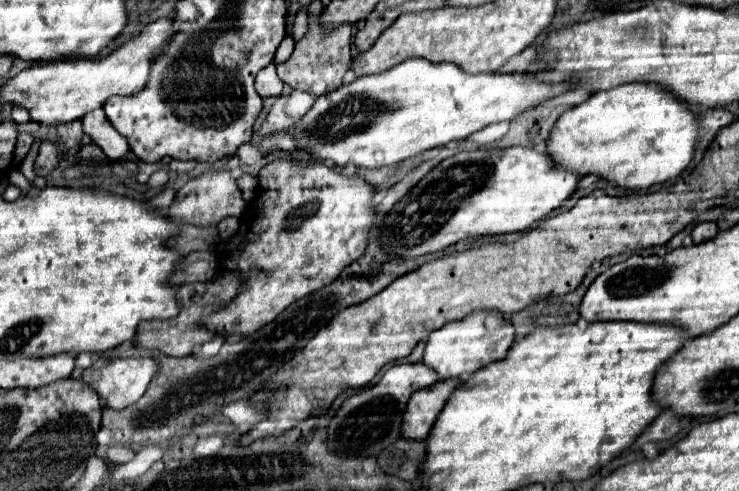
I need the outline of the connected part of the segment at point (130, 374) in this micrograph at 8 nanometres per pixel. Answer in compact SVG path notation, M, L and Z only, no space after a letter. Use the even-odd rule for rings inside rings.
M146 356L146 358L112 358L112 360L100 358L88 370L84 370L82 380L86 384L90 384L102 400L106 400L106 406L110 406L114 410L122 410L130 404L136 404L142 398L150 380L156 376L156 372L158 372L158 360L150 358L150 356Z

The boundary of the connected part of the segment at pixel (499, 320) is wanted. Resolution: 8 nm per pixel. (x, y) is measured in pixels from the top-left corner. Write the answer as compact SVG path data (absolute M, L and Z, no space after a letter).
M474 312L466 316L464 320L450 322L444 328L436 330L430 334L426 348L424 348L424 358L422 364L428 366L438 374L440 380L448 378L468 378L480 368L488 366L490 362L502 360L508 352L508 348L514 342L514 328L506 316L500 312Z

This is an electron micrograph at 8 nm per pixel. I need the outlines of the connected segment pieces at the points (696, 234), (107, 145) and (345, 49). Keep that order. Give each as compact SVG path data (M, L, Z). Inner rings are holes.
M700 222L692 230L692 240L694 240L694 244L700 244L700 242L706 242L706 240L712 240L716 234L718 234L716 222Z
M102 108L94 110L94 112L88 112L82 118L82 124L84 124L84 132L88 136L92 136L92 140L102 148L102 152L110 160L116 162L116 160L128 156L128 152L130 152L128 140L112 128L112 124L108 122L108 118L106 118Z
M316 16L314 22L310 22L304 38L300 38L296 42L296 48L294 48L294 54L290 56L290 60L276 68L282 82L286 82L288 86L292 86L296 90L308 92L312 96L322 96L322 94L336 90L338 86L344 84L346 74L352 70L352 56L350 56L352 24L346 22L346 24L340 24L332 30L324 32L320 18L322 16Z

